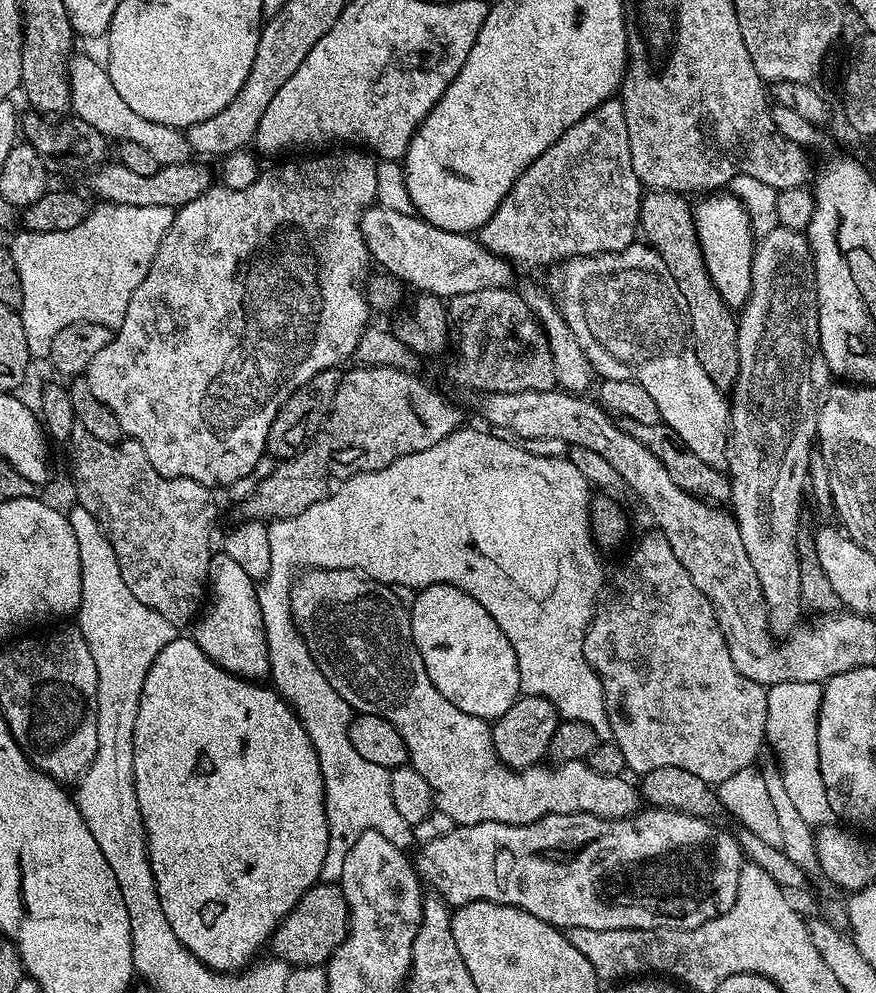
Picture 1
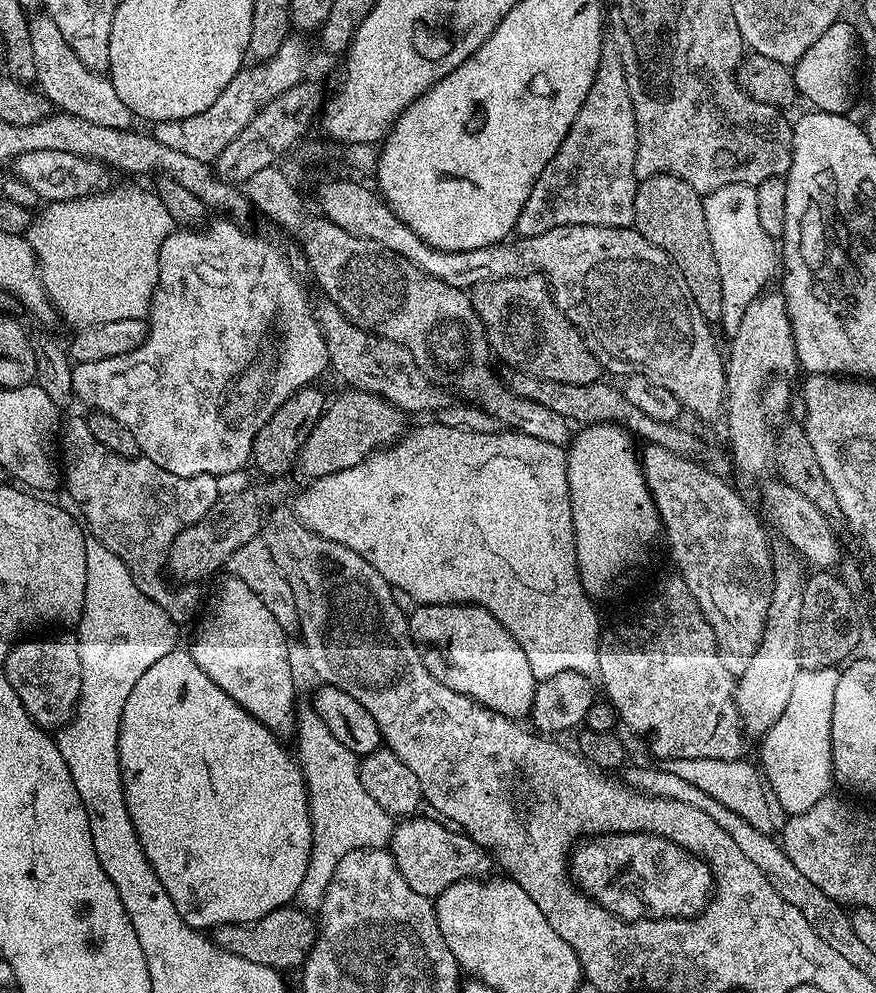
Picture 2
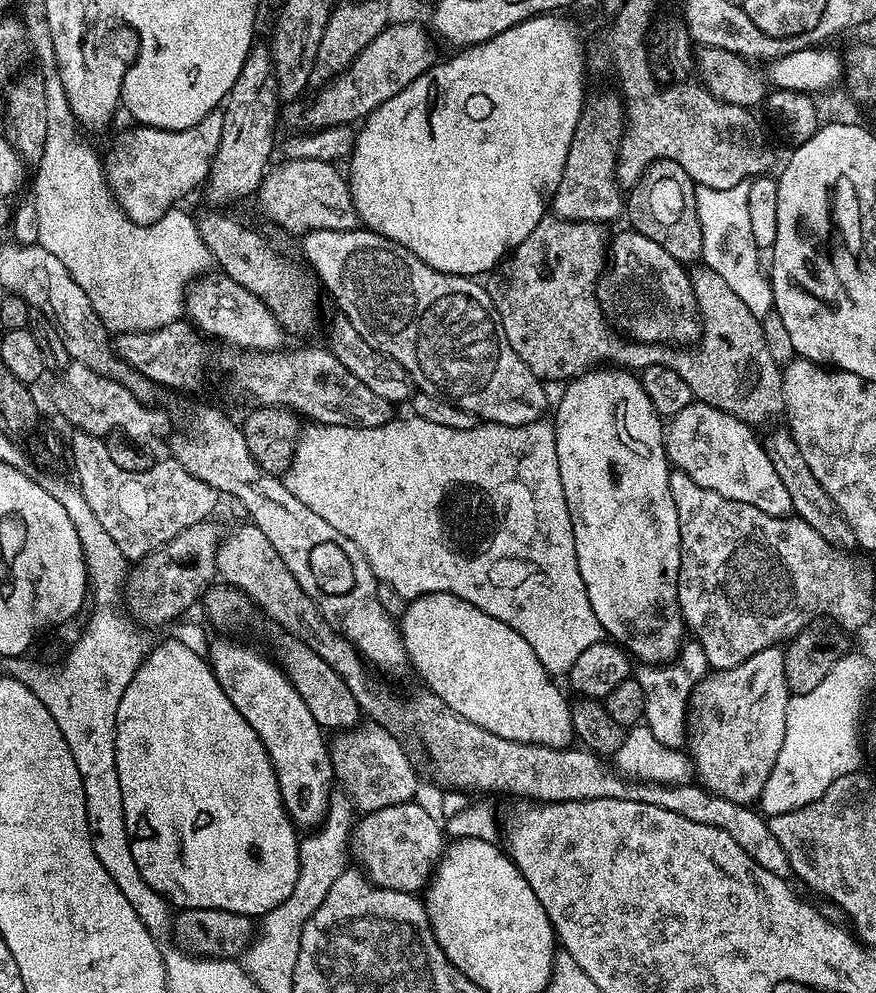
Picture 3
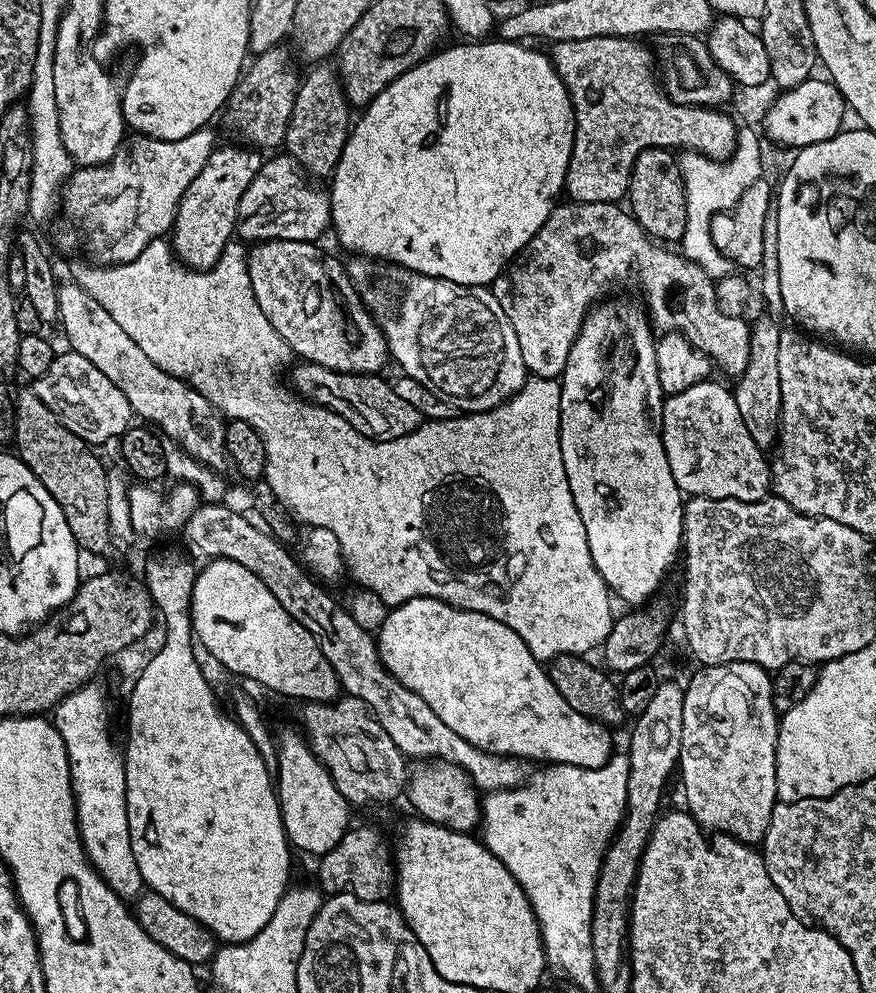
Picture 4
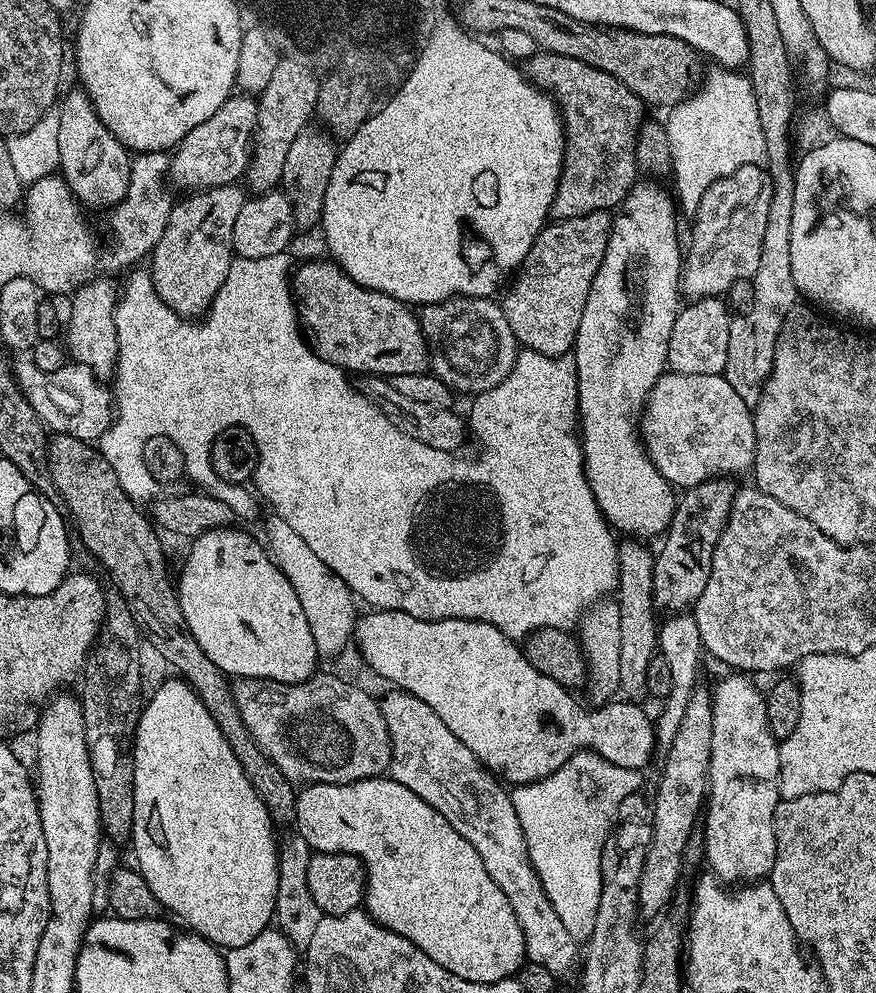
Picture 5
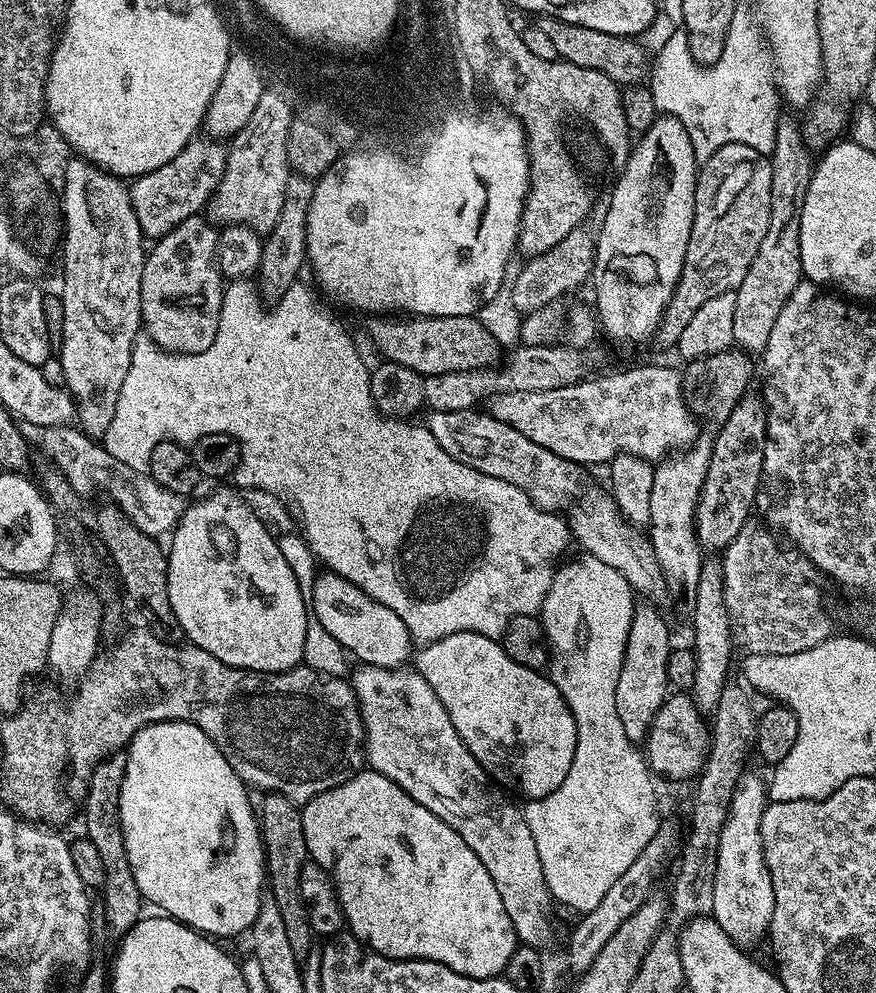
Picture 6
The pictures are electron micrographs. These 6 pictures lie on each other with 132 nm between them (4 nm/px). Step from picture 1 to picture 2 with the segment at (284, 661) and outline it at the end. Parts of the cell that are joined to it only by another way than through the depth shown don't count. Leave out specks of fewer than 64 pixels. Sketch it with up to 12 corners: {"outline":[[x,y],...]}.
{"outline":[[311,706],[294,755],[312,853],[295,903],[319,913],[346,854],[388,848],[394,818]]}

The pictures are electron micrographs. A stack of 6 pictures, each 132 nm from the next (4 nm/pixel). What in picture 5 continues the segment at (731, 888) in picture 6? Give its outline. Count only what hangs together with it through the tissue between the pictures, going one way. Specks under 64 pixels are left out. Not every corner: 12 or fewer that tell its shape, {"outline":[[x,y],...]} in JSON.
{"outline":[[744,674],[711,689],[704,856],[771,877],[780,744]]}

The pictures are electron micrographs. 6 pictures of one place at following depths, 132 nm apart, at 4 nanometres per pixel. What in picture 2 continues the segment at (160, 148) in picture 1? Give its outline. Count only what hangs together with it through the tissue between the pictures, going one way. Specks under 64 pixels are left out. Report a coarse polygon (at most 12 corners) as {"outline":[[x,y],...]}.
{"outline":[[54,18],[29,19],[35,87],[68,116],[131,129],[107,75],[82,66]]}

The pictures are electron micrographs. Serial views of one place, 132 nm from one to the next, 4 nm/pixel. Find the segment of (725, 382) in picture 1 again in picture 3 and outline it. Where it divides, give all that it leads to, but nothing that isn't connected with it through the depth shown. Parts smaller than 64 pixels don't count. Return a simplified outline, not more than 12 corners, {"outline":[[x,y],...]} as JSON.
{"outline":[[656,160],[627,193],[633,229],[688,266],[702,257],[697,185]]}

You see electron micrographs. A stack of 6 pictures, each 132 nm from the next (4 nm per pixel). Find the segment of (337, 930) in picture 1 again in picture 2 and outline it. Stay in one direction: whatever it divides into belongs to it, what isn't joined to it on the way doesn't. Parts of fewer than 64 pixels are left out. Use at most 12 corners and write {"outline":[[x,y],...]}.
{"outline":[[299,906],[219,924],[214,942],[246,962],[299,969],[318,924]]}

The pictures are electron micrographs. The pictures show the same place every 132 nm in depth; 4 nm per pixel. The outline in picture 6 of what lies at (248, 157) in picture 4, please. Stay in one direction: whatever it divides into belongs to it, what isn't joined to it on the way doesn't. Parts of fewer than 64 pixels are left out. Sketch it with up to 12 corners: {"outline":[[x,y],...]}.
{"outline":[[186,218],[144,257],[140,322],[202,354],[226,287],[217,225]]}

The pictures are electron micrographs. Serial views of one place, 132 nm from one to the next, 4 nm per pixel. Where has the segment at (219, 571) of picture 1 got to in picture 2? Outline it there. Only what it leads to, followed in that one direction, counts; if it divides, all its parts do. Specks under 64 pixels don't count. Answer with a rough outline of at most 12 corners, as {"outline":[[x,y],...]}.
{"outline":[[219,584],[190,645],[214,686],[281,738],[296,727],[289,633]]}

